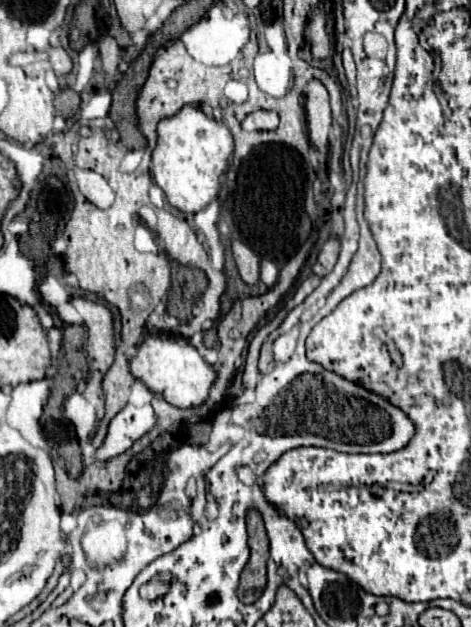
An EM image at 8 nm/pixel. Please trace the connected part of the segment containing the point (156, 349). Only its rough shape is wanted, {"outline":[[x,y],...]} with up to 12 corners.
{"outline":[[148,336],[136,380],[176,408],[208,398],[214,368],[196,348]]}

